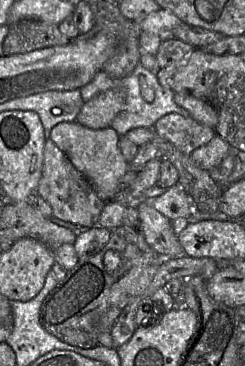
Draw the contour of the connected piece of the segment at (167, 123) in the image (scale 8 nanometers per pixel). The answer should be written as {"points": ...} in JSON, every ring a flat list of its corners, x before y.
{"points":[[170,113,161,117,154,126,155,134,191,155,217,134,215,129,201,124,190,116]]}

